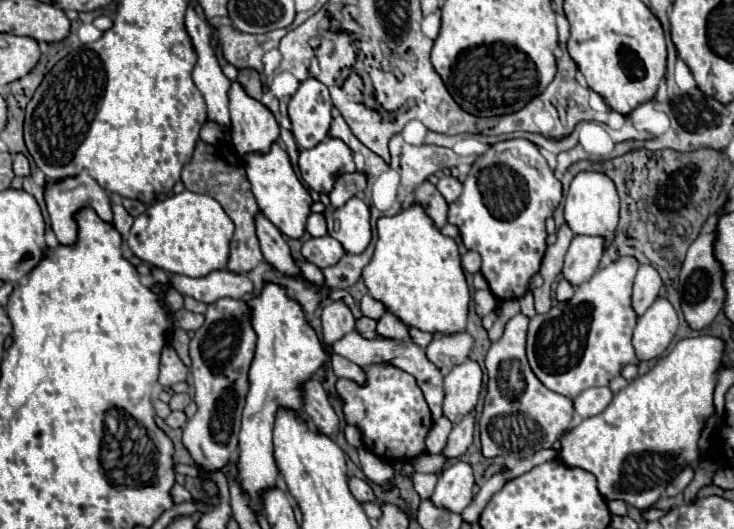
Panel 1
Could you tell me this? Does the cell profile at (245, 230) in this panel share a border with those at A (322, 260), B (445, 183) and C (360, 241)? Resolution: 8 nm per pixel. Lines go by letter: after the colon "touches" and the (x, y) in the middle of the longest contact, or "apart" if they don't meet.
A: apart
B: apart
C: apart

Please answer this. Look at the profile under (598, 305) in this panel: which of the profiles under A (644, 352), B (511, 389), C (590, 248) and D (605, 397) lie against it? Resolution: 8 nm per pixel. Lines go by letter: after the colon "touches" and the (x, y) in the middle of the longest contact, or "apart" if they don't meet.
A: touches (632, 341)
B: touches (532, 369)
C: touches (588, 279)
D: touches (589, 388)

